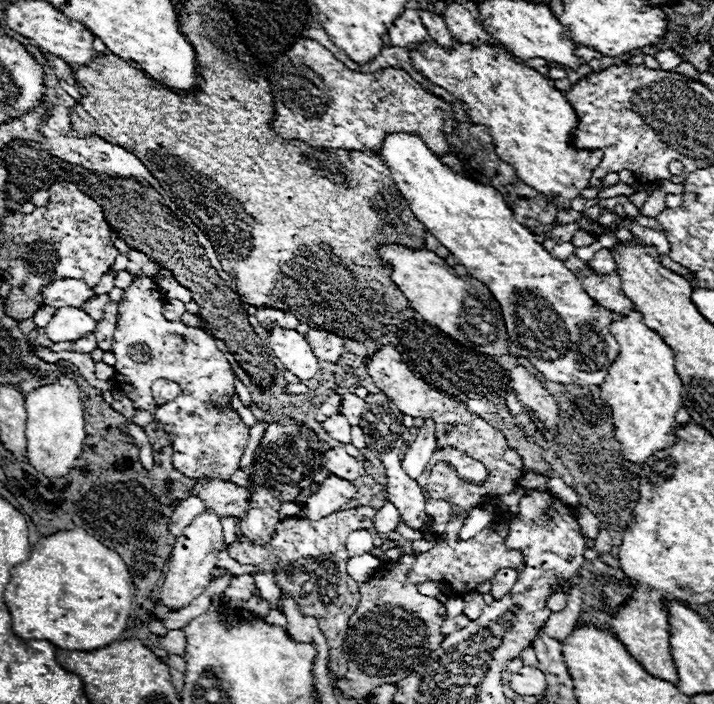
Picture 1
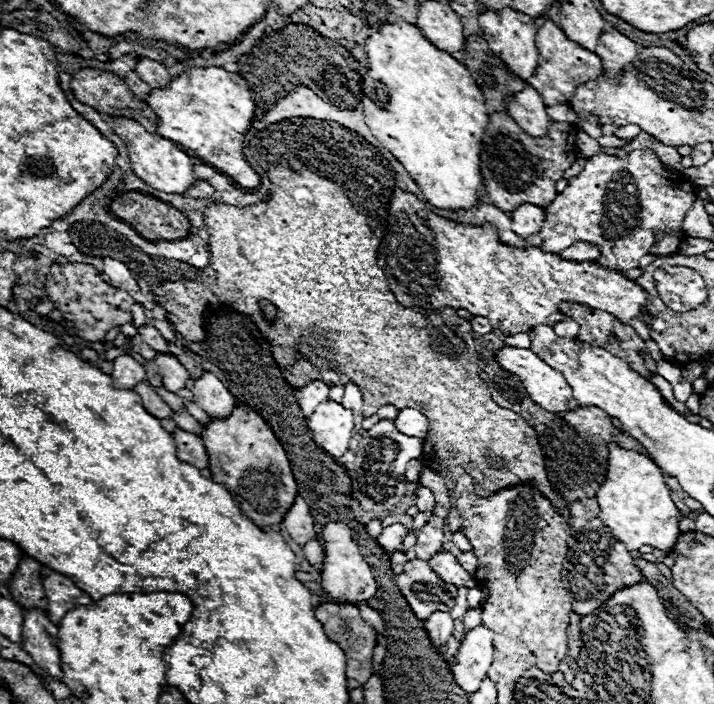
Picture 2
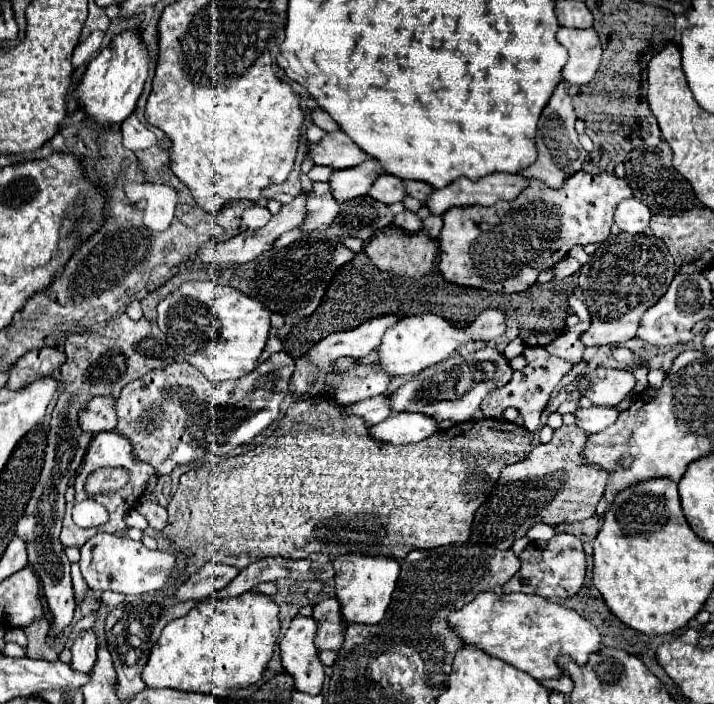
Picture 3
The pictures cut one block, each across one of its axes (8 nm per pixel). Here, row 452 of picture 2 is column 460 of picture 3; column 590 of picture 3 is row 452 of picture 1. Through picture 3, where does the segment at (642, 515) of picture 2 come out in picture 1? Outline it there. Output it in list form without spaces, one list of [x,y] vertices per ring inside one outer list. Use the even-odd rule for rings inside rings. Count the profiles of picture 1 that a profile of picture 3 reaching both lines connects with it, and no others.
[[[632,310],[628,316],[616,316],[608,326],[620,344],[616,360],[600,386],[600,398],[612,408],[616,426],[616,440],[622,444],[624,458],[630,462],[646,462],[650,454],[674,444],[674,414],[682,404],[682,380],[674,370],[672,348],[648,326],[644,326],[640,312]]]

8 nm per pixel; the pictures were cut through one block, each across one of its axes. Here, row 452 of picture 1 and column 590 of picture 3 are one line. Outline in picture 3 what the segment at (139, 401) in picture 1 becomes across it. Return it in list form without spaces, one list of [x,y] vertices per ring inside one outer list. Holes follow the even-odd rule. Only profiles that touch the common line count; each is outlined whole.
[[[584,170],[570,176],[560,190],[552,190],[538,180],[530,180],[530,186],[512,202],[496,202],[492,208],[468,206],[468,208],[450,208],[442,220],[442,232],[438,236],[440,244],[440,264],[438,270],[446,282],[470,288],[482,288],[488,292],[524,292],[528,290],[542,270],[554,268],[564,256],[568,256],[572,246],[600,244],[610,236],[610,226],[614,224],[614,210],[620,200],[630,198],[630,186],[626,180],[616,178],[614,174],[588,174]],[[488,226],[490,230],[482,230]]]

